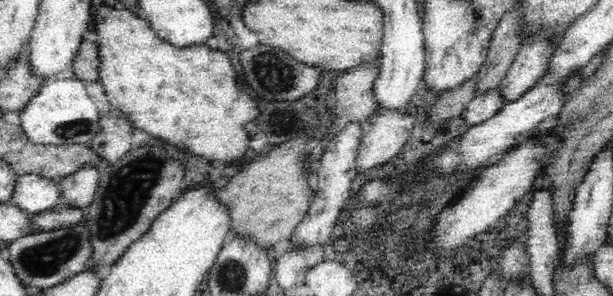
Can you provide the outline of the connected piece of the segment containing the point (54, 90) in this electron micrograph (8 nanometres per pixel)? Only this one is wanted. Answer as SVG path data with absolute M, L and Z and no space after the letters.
M77 78L46 81L19 113L21 128L30 142L42 145L90 144L96 136L101 117L94 99Z

